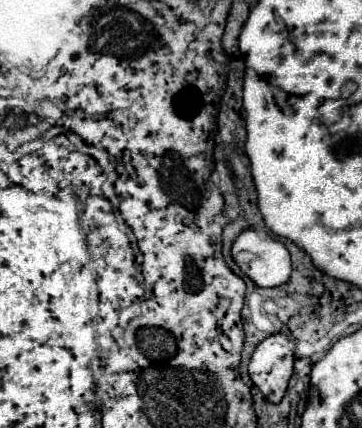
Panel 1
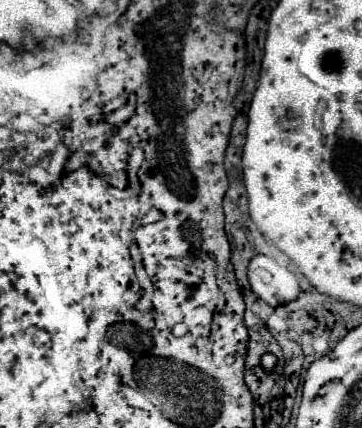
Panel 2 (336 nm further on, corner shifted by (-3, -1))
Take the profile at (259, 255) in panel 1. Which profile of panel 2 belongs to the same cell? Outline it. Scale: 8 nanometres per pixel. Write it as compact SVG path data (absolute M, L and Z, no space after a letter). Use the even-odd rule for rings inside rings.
M254 256L248 266L248 282L254 294L258 294L270 306L282 306L298 298L298 278L274 258Z

